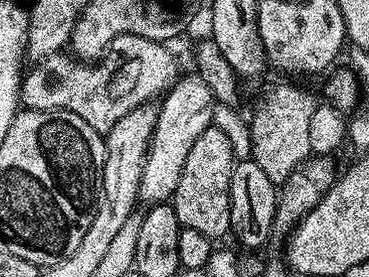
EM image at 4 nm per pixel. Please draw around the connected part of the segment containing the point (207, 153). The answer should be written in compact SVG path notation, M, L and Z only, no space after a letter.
M209 127L200 134L197 142L189 149L189 155L185 157L185 167L181 170L181 182L177 182L177 190L173 197L173 207L180 225L189 230L197 230L200 234L205 234L212 238L228 235L231 232L231 195L229 186L233 178L233 170L237 163L237 157L233 154L233 146L229 143L221 130Z

